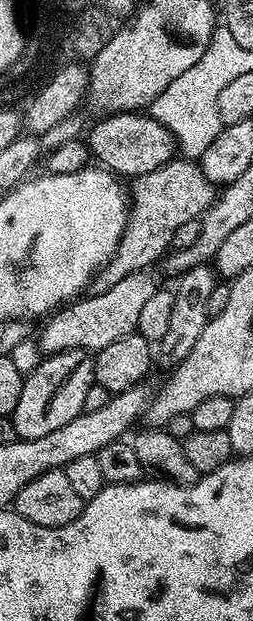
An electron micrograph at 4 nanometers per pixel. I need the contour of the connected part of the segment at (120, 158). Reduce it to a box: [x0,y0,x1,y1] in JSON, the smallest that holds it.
[84,112,176,180]

